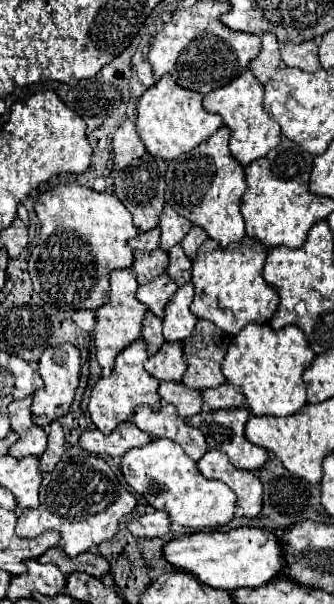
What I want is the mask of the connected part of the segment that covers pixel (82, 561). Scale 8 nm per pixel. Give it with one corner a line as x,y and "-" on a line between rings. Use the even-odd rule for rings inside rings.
54,547
54,549
48,549
42,557
38,557
38,561
58,565
64,575
70,575
74,571
82,571
82,573
88,573
92,577
104,577
106,573
110,573
108,559
102,557
96,551
88,551
88,553
80,553
76,557
68,557
60,547

